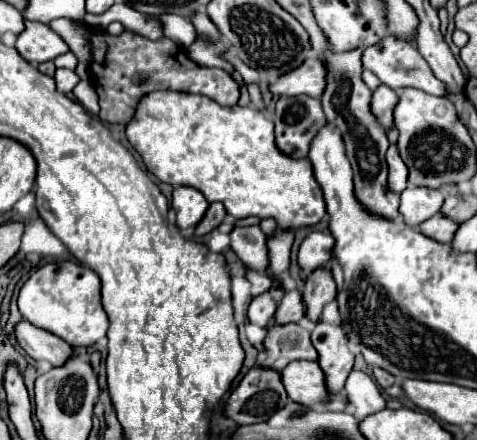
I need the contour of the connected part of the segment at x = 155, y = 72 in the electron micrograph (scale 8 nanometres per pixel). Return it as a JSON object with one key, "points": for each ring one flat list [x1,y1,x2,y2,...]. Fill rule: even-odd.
{"points":[[96,29,96,31,92,31,90,35,88,35,88,43,92,45,92,63,90,63,90,73,94,75,92,77,92,83,96,83,94,87,96,87,96,93,98,93,98,97,100,97,100,119,102,121,108,121,108,123,126,123,132,115,134,115,134,111,136,111,136,105,138,105,138,99,140,97,144,97,146,93,152,93,152,91,160,91,160,89,172,89,172,91,186,91,186,93,198,93,198,95,206,95,206,97,210,97,210,99,214,99,216,103,220,103,220,105,236,105,236,101,238,101,238,97,240,97,240,91,238,91,238,83,232,79,232,75,230,73,226,73,226,71,222,71,222,69,208,69,208,67,200,67,200,65,196,65,186,53,184,53,184,47,182,45,178,45,178,43,174,43,172,39,168,39,168,37,160,37,158,41,152,41,152,39,146,39,146,37,142,37,142,35,138,35,138,33,134,33,134,31,128,31,128,29,124,29,120,35,110,35,108,31,102,31,102,29]]}

